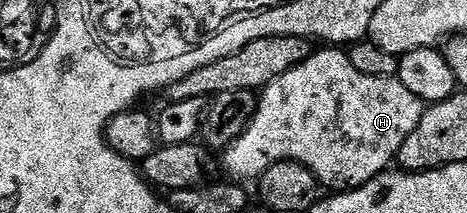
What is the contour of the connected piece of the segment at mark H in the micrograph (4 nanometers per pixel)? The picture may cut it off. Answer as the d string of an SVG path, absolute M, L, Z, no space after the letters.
M325 46L314 50L307 59L299 62L267 87L260 89L257 106L248 124L224 149L225 168L230 177L241 182L256 181L275 162L294 160L307 166L317 176L318 185L325 184L334 193L361 188L380 176L396 161L407 134L419 126L426 110L421 100L396 76L372 76L361 74L351 66L348 51L337 46Z

